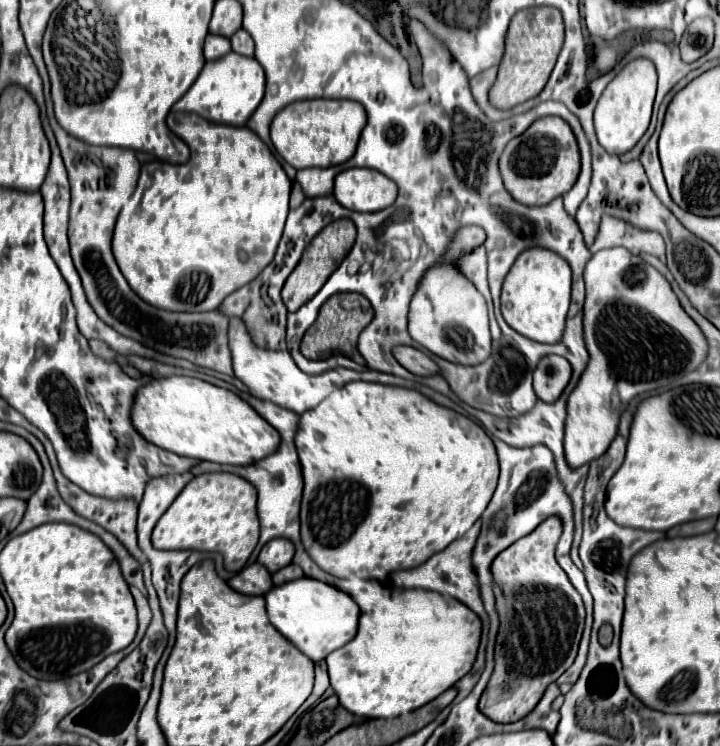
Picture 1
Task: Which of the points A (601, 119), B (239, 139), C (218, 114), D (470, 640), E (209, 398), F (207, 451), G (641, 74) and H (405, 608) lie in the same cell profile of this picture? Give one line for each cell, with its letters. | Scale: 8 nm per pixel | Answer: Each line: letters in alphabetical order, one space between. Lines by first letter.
A G
B
C
D H
E F

